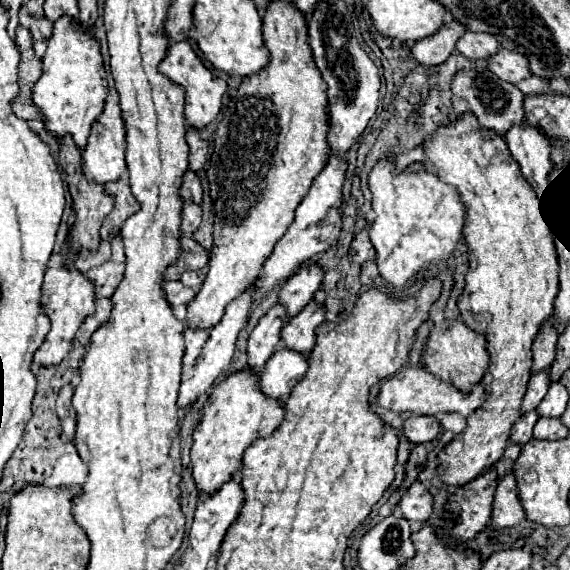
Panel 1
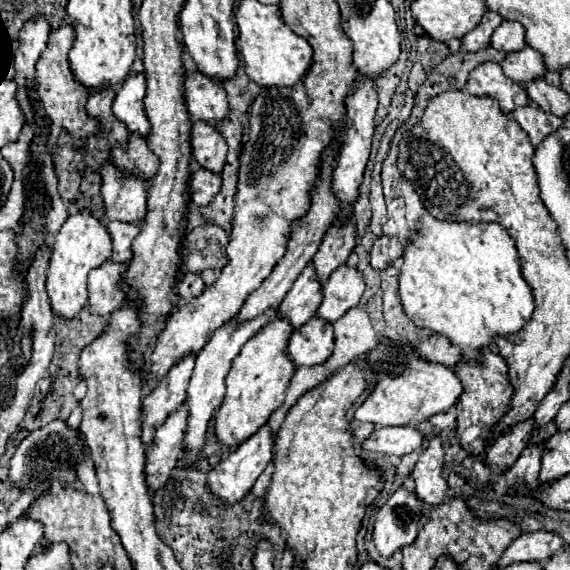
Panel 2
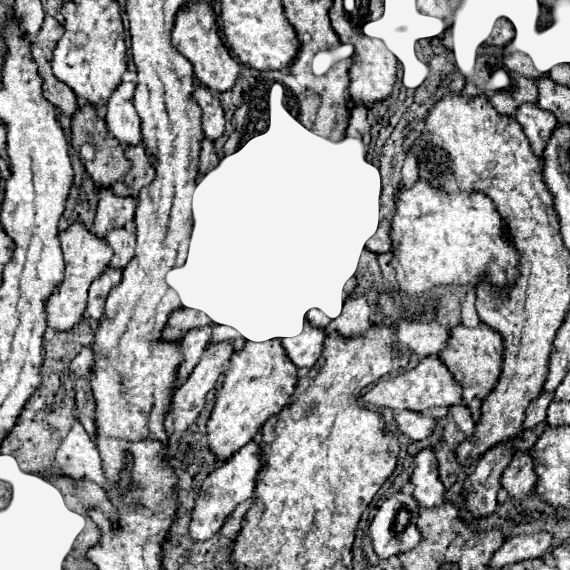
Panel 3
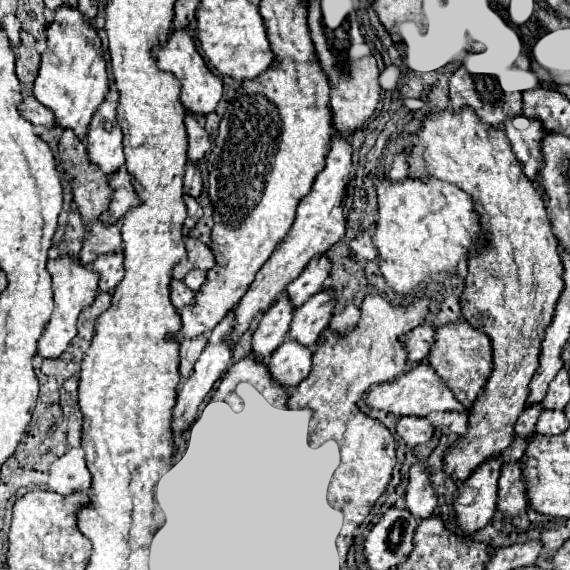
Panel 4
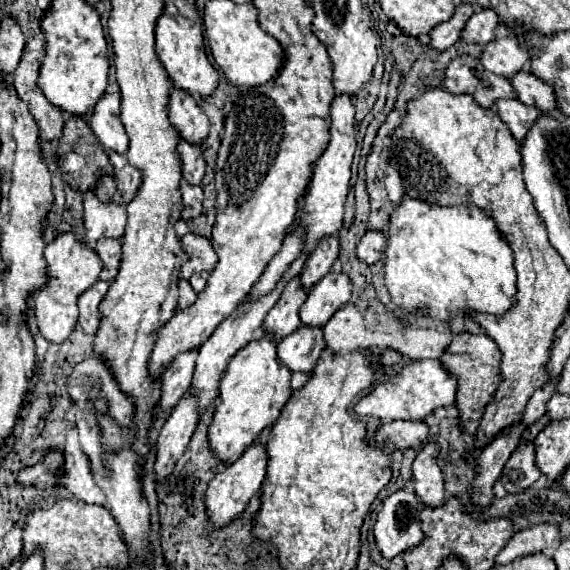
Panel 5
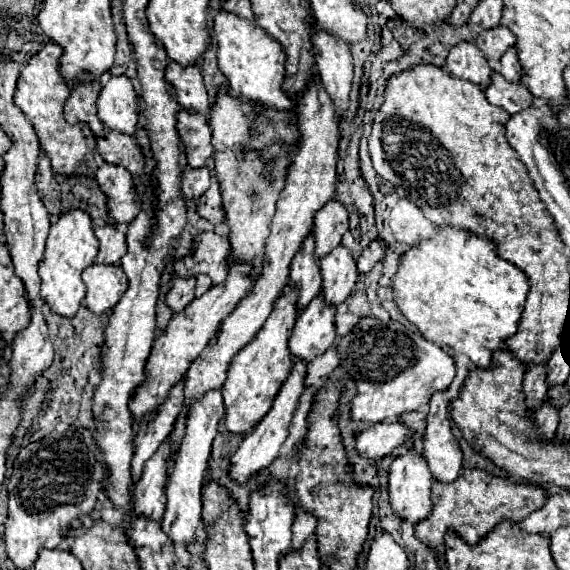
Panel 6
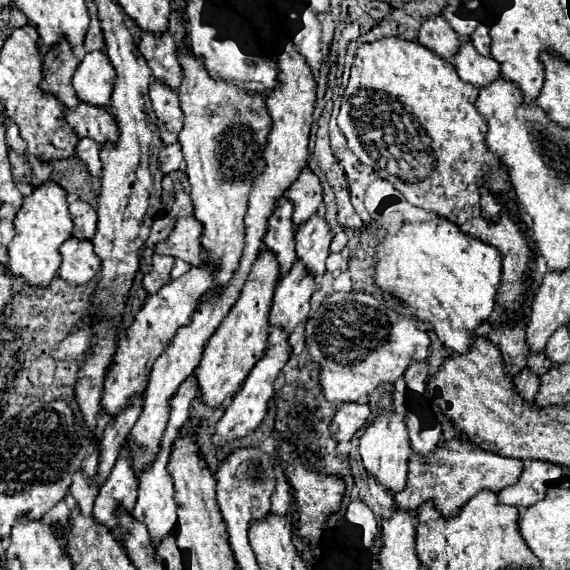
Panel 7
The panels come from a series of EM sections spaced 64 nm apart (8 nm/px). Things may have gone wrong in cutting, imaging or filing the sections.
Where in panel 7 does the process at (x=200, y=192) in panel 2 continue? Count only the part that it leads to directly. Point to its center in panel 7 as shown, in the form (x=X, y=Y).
(x=171, y=157)

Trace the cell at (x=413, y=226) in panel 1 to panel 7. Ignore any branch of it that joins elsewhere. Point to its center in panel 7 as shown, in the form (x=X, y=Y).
(x=451, y=280)

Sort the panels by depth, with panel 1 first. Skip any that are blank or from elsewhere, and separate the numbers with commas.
1, 4, 3, 5, 2, 6, 7

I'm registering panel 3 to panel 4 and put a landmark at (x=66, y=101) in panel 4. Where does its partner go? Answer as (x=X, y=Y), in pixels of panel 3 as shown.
(x=84, y=82)

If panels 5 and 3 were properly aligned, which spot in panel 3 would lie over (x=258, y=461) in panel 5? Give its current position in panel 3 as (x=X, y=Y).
(x=262, y=449)

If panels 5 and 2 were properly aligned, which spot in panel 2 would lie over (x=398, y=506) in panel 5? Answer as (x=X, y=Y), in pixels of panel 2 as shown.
(x=393, y=512)

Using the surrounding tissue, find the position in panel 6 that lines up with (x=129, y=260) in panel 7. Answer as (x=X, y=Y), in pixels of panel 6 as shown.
(x=156, y=280)

